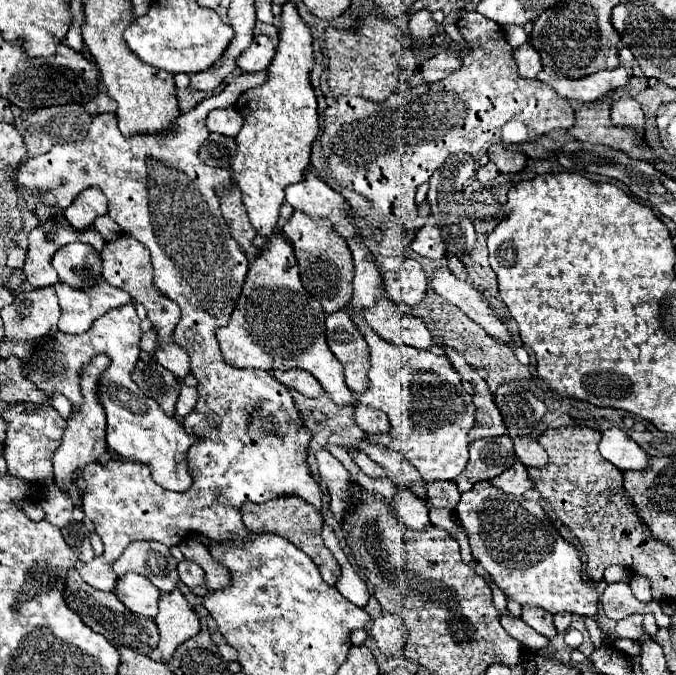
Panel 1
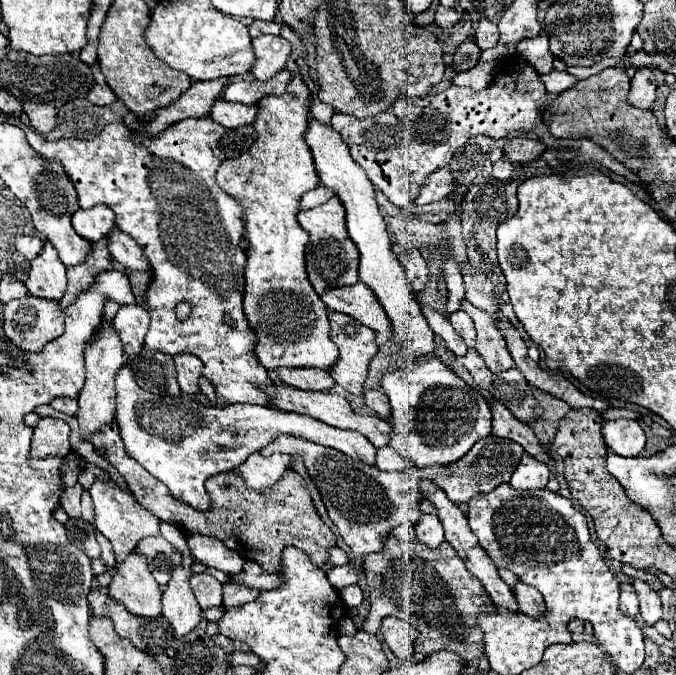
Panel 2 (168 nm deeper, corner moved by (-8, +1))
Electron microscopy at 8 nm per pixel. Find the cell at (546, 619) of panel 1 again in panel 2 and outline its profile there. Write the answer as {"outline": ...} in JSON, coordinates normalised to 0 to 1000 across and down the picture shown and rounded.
{"outline":[[[768,862],[759,877],[762,877],[762,886],[765,886],[768,901],[771,901],[774,910],[780,910],[780,913],[786,913],[786,916],[803,913],[806,892],[803,892],[803,883],[800,883],[788,868],[780,868],[780,865],[771,865],[771,862]]]}

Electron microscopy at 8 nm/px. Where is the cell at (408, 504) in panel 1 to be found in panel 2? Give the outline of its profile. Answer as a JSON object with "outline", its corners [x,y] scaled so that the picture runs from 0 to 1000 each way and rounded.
{"outline":[[[626,761],[620,776],[617,776],[617,800],[632,806],[635,812],[646,812],[658,797],[655,797],[655,782],[649,776],[649,767],[641,761]]]}

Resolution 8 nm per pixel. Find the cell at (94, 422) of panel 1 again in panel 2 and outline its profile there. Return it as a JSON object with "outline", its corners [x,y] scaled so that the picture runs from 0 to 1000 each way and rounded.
{"outline":[[[152,480],[146,501],[126,516],[126,551],[129,563],[123,578],[117,581],[117,607],[114,607],[114,625],[117,625],[117,646],[120,652],[135,652],[141,640],[146,640],[155,628],[164,628],[170,622],[170,569],[167,560],[173,548],[182,542],[182,513],[173,498],[173,492],[164,486],[164,480]]]}

